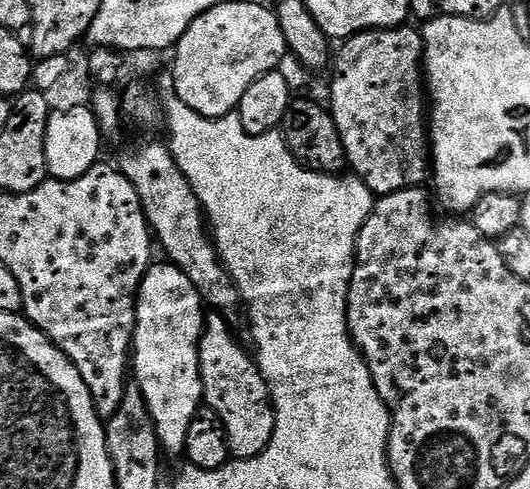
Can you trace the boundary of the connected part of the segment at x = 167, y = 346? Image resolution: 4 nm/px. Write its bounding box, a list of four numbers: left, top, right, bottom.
[132,263,204,455]

